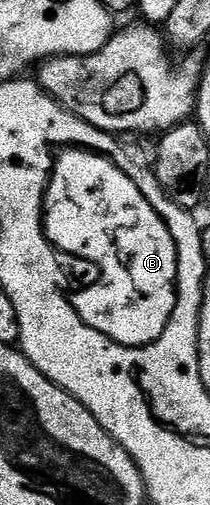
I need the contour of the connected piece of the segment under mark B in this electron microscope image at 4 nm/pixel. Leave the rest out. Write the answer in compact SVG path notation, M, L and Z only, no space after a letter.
M68 141L62 150L50 156L50 166L54 168L54 178L48 196L48 230L63 255L79 263L91 262L98 269L98 279L91 286L83 284L80 288L76 308L92 326L112 334L122 344L143 348L156 344L178 299L178 253L168 224L160 220L160 212L148 204L140 188L132 184L132 176L111 159L107 150Z

